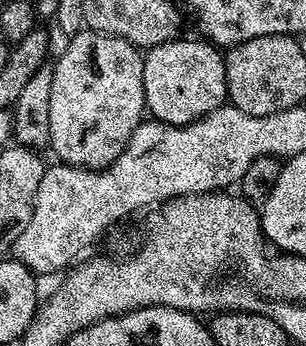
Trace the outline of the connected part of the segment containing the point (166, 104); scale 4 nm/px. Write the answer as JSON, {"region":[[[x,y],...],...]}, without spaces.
{"region":[[[173,39],[143,54],[144,104],[157,121],[168,125],[192,125],[228,101],[224,53],[207,39]]]}

